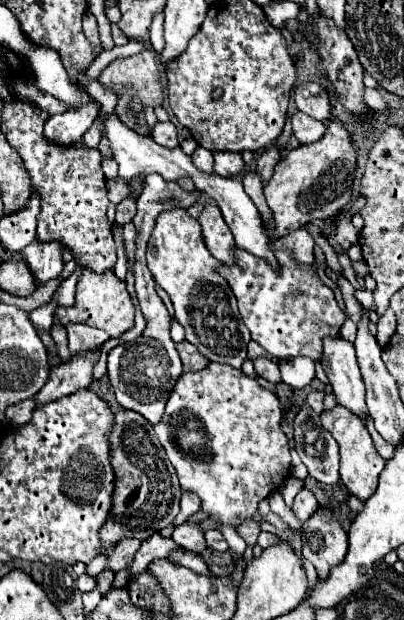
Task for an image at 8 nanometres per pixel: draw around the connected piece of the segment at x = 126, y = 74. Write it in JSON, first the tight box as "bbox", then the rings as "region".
{"bbox":[99,49,163,105],"region":[[[151,49],[141,51],[139,55],[115,59],[99,77],[99,81],[119,95],[121,89],[137,95],[143,105],[161,105],[163,103],[163,85],[161,73],[157,69],[155,53]]]}

